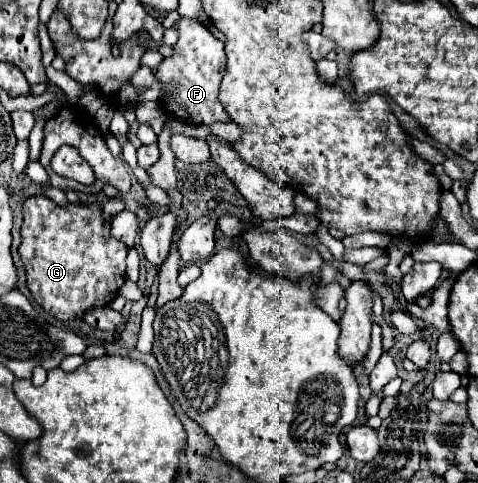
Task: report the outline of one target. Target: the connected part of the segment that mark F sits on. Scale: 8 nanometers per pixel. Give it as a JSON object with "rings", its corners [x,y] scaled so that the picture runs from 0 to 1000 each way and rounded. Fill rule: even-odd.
{"rings":[[[377,35],[364,56],[372,60],[372,89],[364,93],[364,110],[339,122],[326,143],[318,143],[322,159],[347,176],[360,176],[364,188],[356,197],[347,193],[331,213],[343,222],[351,242],[385,246],[410,259],[444,259],[452,251],[477,255],[481,242],[456,209],[456,184],[473,135],[469,89],[406,39]]]}

